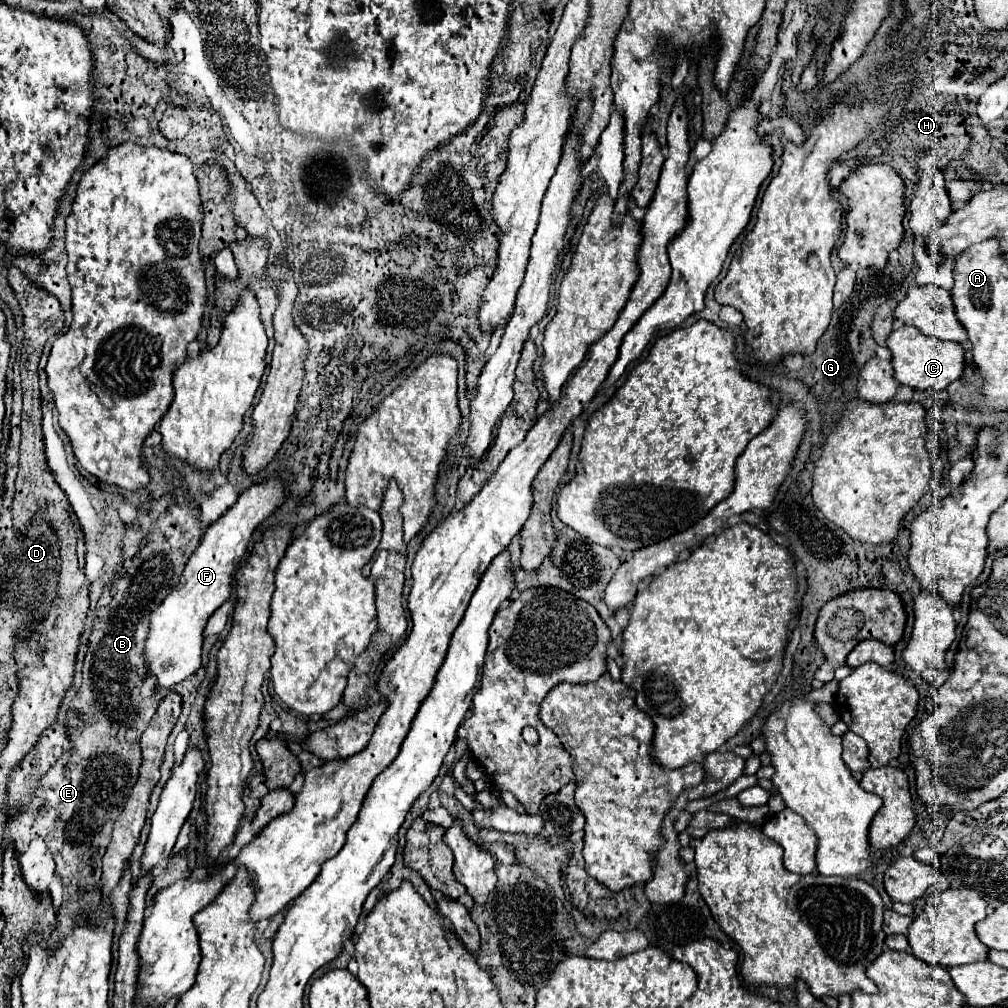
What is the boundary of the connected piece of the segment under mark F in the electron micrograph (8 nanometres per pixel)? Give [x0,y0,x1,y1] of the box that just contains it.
[143,477,283,689]

